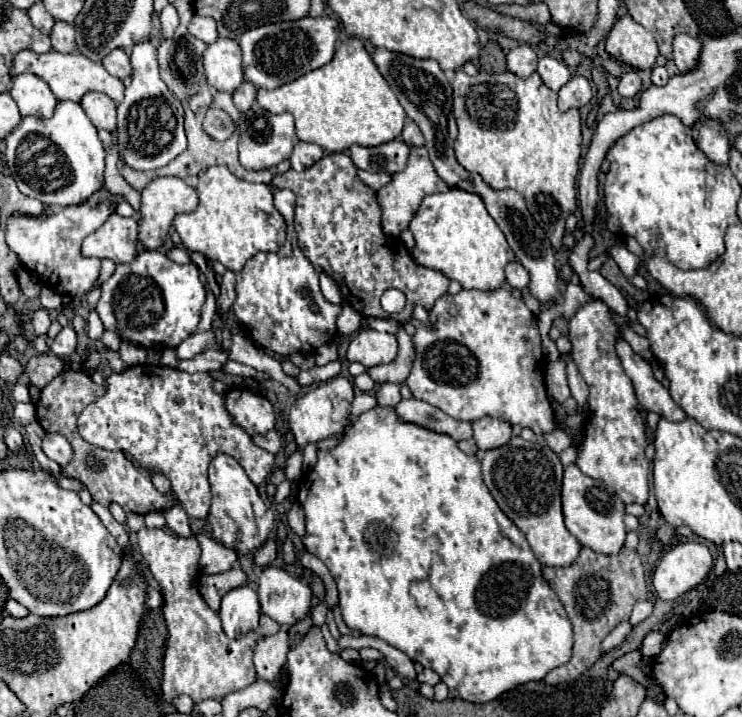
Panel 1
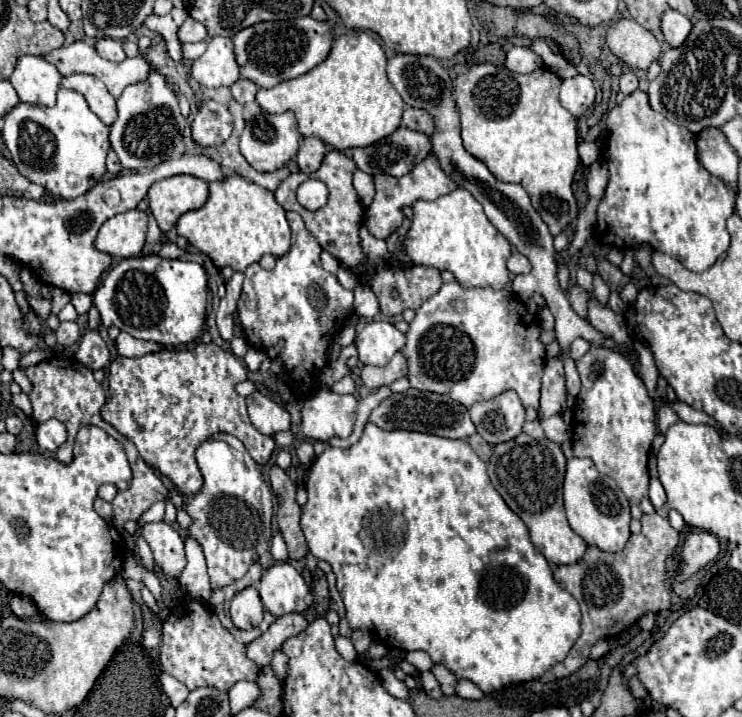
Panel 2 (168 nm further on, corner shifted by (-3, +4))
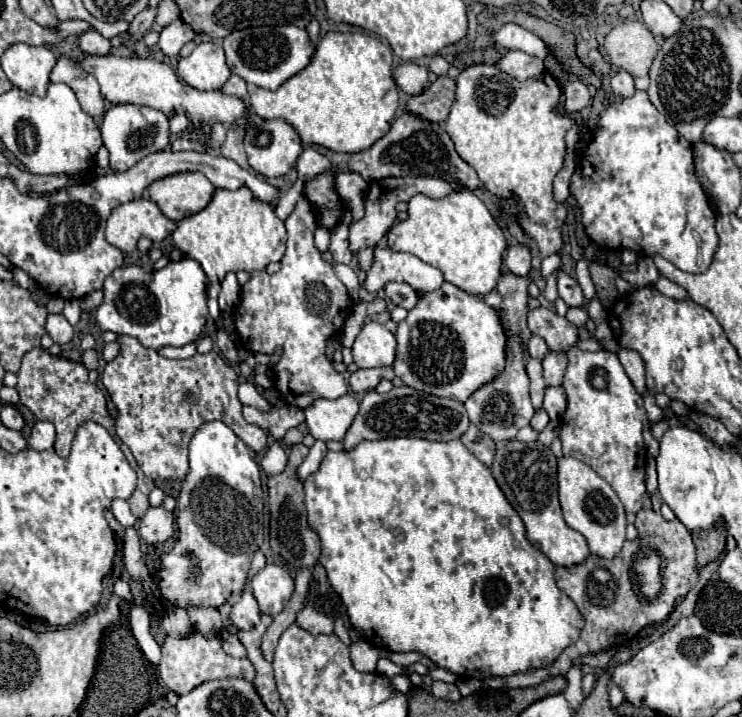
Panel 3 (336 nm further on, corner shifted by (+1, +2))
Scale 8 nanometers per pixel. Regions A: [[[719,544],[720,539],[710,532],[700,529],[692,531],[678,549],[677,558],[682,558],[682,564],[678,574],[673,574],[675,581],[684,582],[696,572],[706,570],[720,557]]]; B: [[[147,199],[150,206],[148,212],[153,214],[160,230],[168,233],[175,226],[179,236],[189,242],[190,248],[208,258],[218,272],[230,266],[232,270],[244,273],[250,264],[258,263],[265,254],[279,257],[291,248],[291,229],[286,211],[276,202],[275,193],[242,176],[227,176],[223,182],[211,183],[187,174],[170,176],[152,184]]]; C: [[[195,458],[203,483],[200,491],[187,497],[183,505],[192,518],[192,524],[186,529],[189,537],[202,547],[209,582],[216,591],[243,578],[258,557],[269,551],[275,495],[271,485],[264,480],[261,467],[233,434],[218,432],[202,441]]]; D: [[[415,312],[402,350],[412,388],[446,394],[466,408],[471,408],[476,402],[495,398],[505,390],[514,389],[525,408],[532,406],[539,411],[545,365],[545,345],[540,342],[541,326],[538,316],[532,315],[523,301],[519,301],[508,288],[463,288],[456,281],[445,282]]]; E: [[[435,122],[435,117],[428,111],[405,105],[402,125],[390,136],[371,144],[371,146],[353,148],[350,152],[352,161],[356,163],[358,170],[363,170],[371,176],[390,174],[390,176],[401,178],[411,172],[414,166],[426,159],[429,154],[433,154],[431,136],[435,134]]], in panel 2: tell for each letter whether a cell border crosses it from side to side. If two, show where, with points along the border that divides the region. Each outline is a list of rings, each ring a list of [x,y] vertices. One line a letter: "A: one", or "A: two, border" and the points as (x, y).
A: one
B: two, border (209, 183), (205, 202), (196, 209), (186, 211), (177, 220), (175, 225)
C: one
D: one
E: two, border (402, 125), (423, 131), (430, 136)

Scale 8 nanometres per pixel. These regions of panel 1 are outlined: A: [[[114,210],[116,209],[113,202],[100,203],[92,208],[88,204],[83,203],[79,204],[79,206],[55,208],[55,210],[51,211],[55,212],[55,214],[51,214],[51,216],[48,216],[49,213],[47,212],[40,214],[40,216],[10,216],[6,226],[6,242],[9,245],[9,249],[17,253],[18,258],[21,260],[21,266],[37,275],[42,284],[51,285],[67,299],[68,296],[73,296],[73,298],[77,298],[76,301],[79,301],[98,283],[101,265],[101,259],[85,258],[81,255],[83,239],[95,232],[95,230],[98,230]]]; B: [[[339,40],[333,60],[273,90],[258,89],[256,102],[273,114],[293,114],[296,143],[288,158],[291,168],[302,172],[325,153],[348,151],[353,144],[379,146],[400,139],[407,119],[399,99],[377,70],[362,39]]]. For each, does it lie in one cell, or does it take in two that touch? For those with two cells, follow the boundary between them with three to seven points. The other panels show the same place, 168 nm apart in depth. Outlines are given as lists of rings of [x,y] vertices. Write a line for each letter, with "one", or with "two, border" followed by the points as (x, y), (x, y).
A: one
B: two, border (297, 140), (316, 143), (326, 152)

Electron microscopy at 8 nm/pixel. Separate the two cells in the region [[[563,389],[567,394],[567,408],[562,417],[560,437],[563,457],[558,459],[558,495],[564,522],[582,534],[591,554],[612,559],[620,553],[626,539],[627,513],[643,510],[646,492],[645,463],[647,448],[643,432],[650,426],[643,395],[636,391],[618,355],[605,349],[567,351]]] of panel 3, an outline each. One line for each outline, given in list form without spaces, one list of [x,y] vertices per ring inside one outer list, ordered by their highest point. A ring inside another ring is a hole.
[[[569,349],[562,386],[568,399],[559,437],[563,457],[582,460],[604,478],[622,501],[625,512],[638,513],[639,510],[643,510],[643,499],[647,493],[644,473],[648,455],[643,432],[645,427],[650,426],[650,422],[644,408],[643,395],[636,391],[634,384],[629,380],[618,355],[605,349],[597,351]]]
[[[558,459],[558,495],[564,522],[582,534],[591,554],[612,559],[620,553],[626,539],[627,512],[612,486],[582,460]]]

